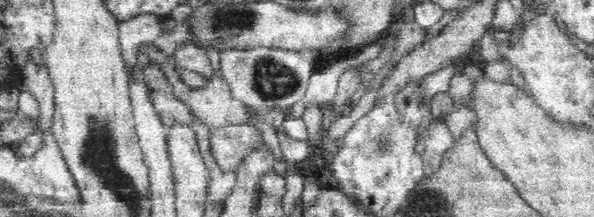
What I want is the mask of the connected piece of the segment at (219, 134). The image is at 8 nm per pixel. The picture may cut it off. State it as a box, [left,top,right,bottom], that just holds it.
[208,123,263,171]

